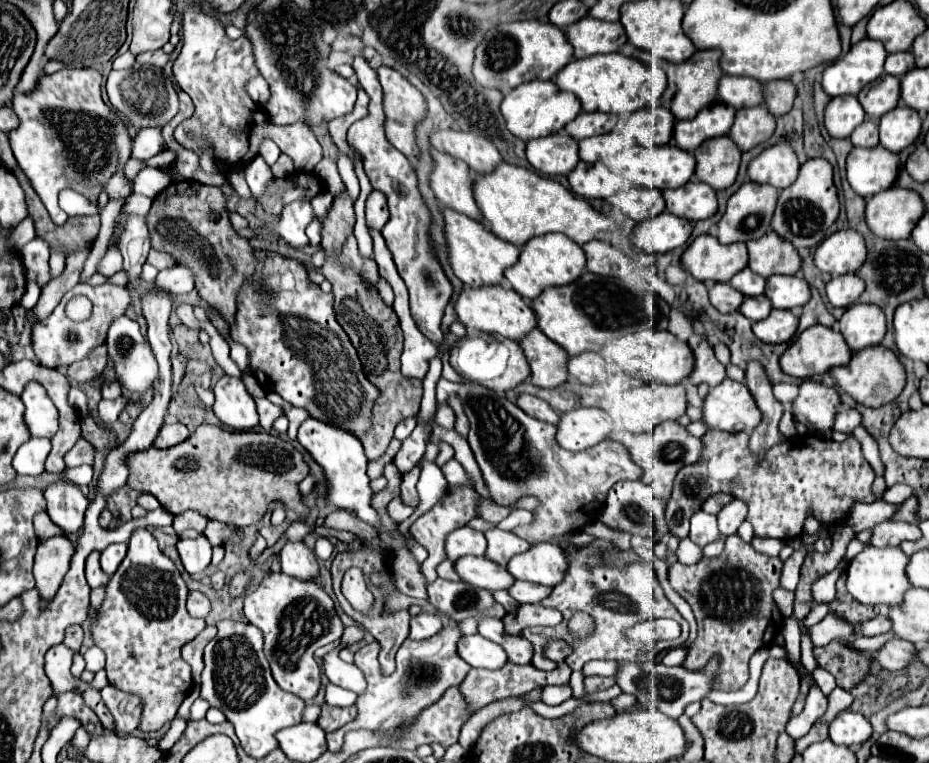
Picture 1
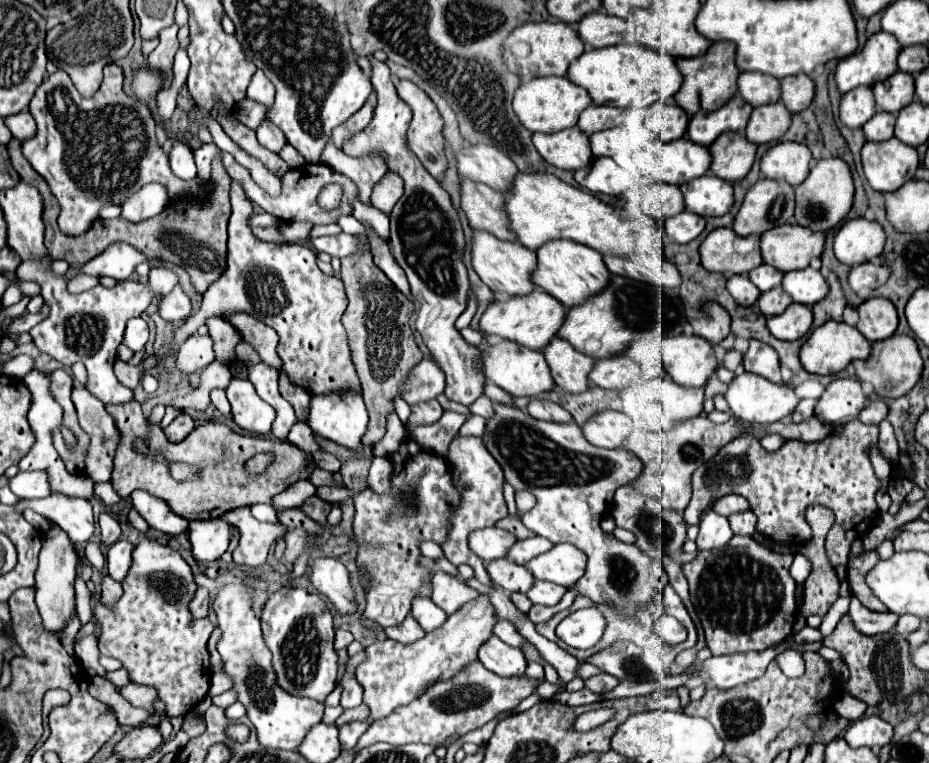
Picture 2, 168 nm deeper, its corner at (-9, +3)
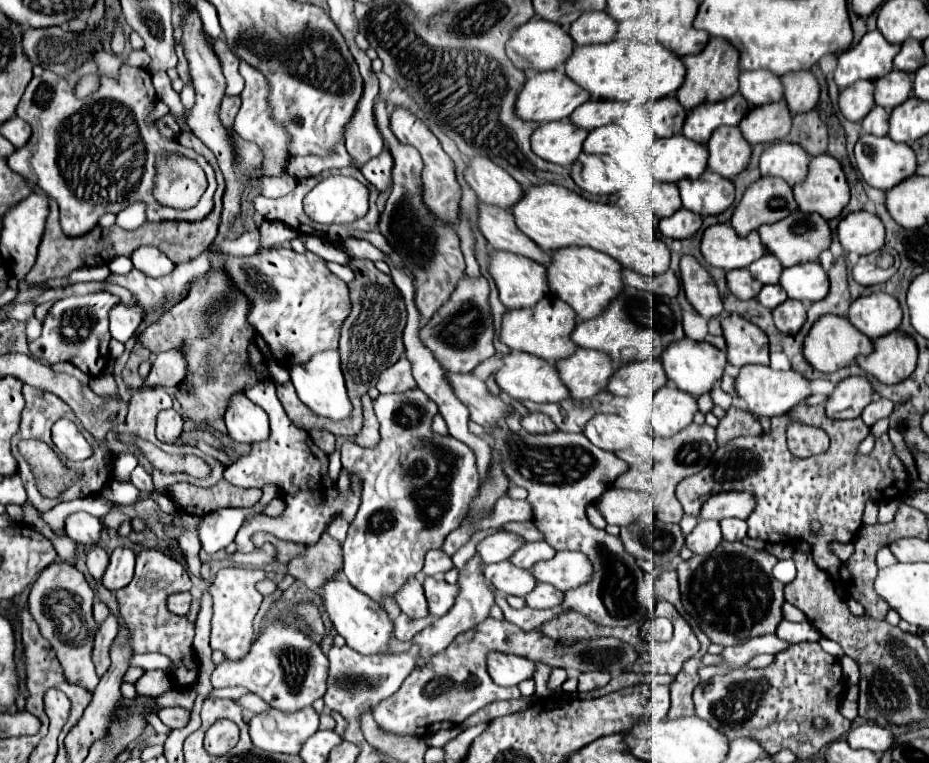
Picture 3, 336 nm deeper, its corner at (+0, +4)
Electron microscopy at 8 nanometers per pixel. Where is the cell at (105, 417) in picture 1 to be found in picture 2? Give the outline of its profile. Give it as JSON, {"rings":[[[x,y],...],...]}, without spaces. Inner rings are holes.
{"rings":[[[44,255],[38,259],[26,259],[16,269],[16,275],[20,281],[34,279],[40,285],[40,293],[44,301],[50,305],[50,315],[42,323],[30,329],[30,335],[36,343],[36,347],[42,353],[48,353],[52,359],[72,365],[76,361],[82,361],[88,369],[88,383],[86,389],[96,395],[104,403],[122,405],[134,399],[134,393],[120,385],[114,377],[112,365],[116,361],[116,349],[122,343],[124,327],[130,317],[140,317],[146,307],[152,303],[154,297],[168,295],[176,283],[178,277],[166,268],[152,267],[148,274],[148,283],[134,283],[134,281],[120,281],[114,287],[94,287],[84,293],[72,294],[66,291],[66,279],[64,275],[52,273],[52,257]]]}

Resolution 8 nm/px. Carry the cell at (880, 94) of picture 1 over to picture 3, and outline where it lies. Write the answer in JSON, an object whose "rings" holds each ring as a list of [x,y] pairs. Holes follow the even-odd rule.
{"rings":[[[893,70],[885,78],[875,82],[875,104],[887,110],[903,104],[911,96],[911,78],[899,70]]]}

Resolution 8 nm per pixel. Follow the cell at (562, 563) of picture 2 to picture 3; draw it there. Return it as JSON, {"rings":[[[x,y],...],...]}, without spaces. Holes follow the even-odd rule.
{"rings":[[[569,550],[557,552],[555,558],[547,562],[537,562],[531,572],[539,582],[553,584],[561,592],[575,590],[591,582],[593,578],[593,566],[589,558],[581,552],[569,552]]]}

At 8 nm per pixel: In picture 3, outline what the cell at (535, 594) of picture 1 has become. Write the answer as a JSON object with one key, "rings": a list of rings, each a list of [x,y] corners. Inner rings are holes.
{"rings":[[[537,584],[535,590],[531,594],[525,596],[527,600],[527,606],[529,608],[535,608],[535,610],[543,610],[543,608],[553,608],[553,606],[559,606],[563,602],[563,592],[557,590],[555,586],[551,584]]]}

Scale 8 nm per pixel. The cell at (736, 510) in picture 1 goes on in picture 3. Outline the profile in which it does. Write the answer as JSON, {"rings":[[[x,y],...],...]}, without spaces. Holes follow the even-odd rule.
{"rings":[[[739,518],[721,520],[721,532],[723,532],[723,538],[729,542],[743,540],[747,536],[747,522],[739,520]]]}

